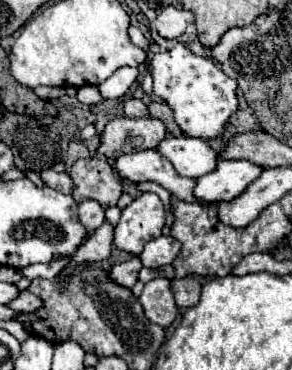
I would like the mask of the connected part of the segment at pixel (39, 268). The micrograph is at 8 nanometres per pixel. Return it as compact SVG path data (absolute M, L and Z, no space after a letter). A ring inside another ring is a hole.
M62 256L62 258L56 258L52 262L46 262L46 264L32 264L20 272L22 272L22 276L26 276L30 280L34 280L34 278L56 278L68 262L70 262L70 256Z

